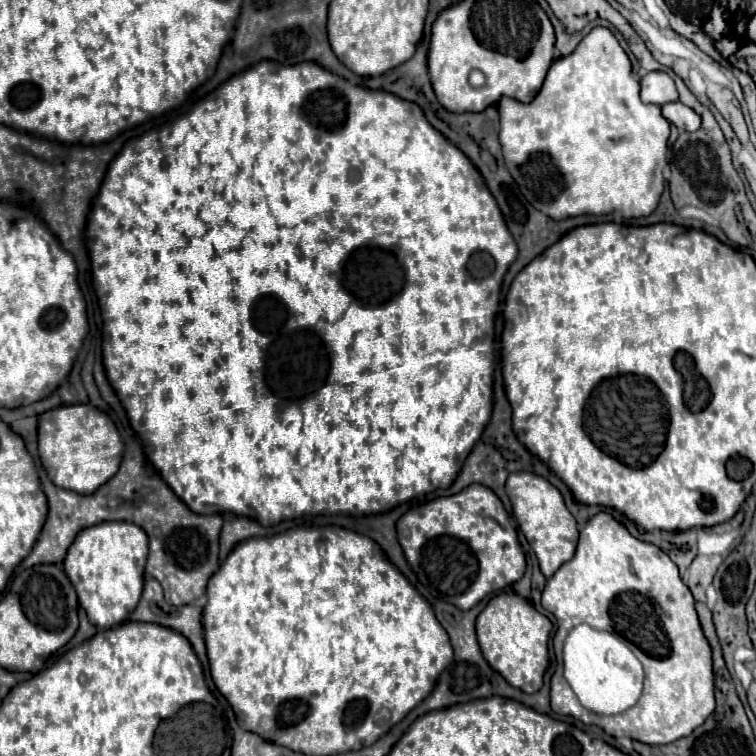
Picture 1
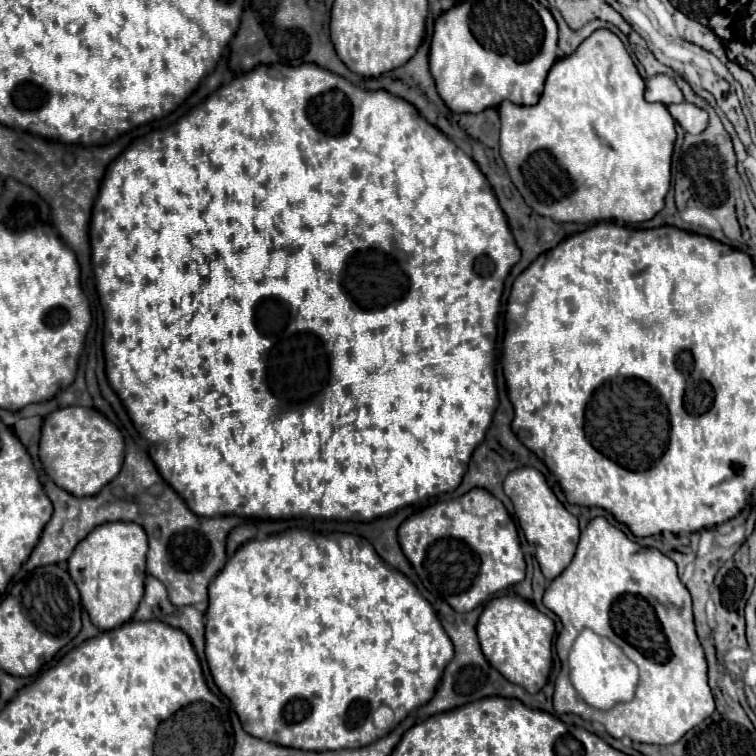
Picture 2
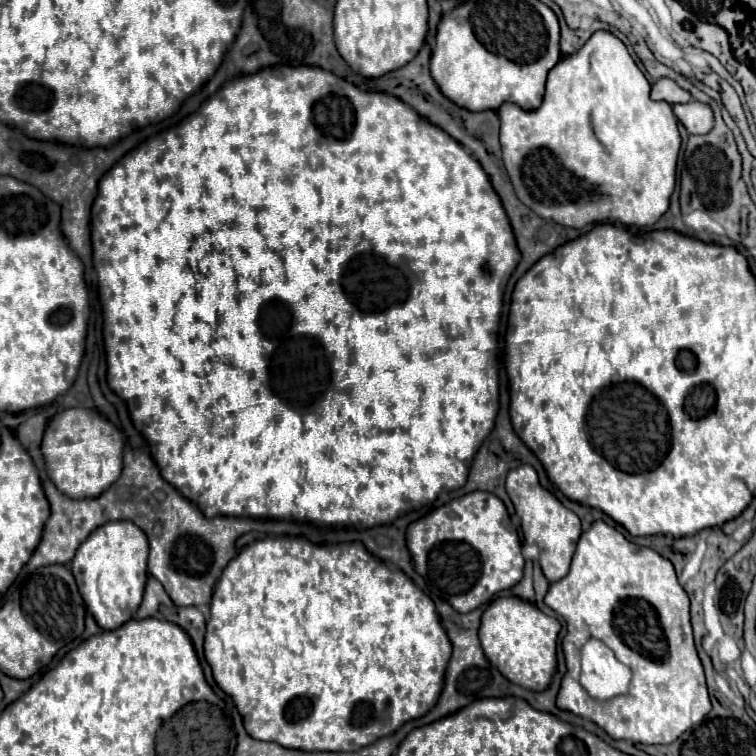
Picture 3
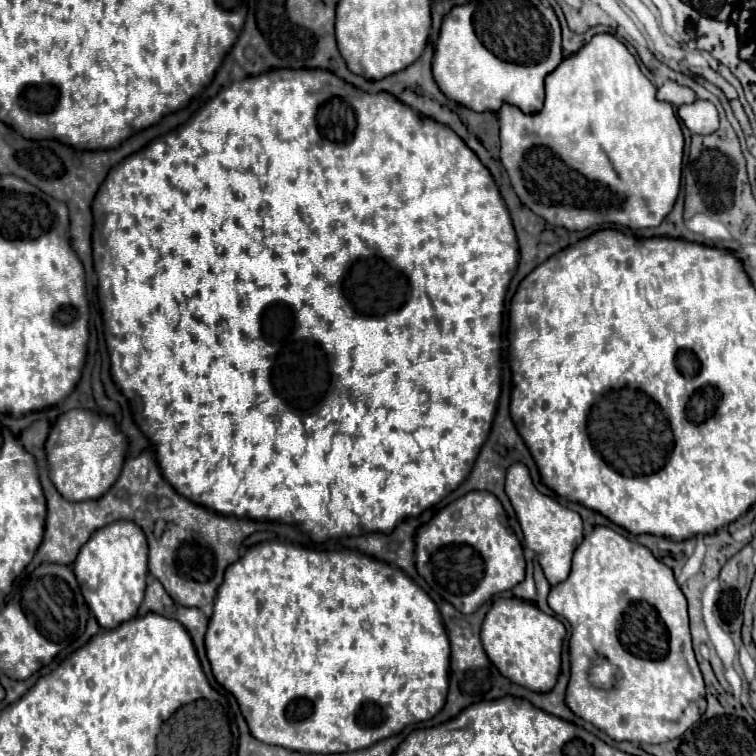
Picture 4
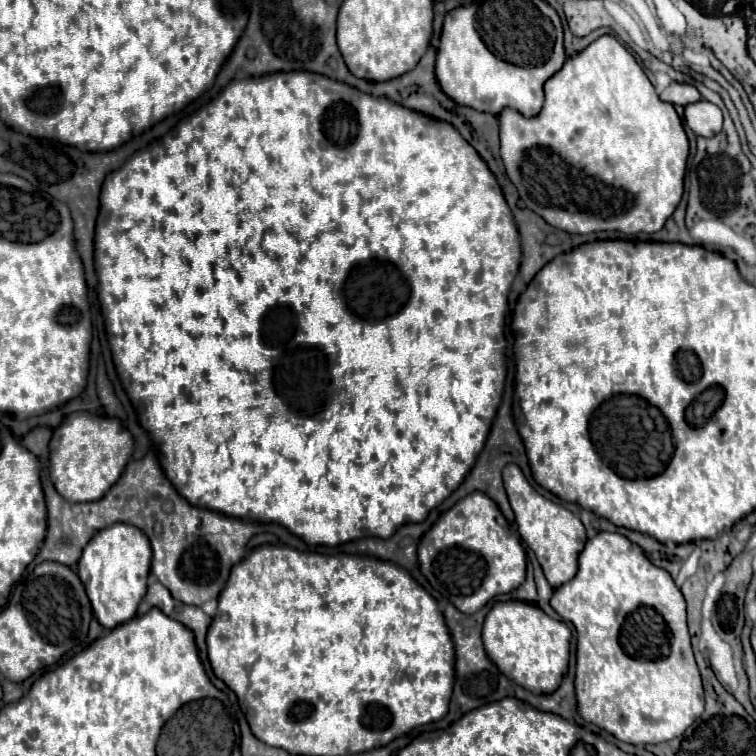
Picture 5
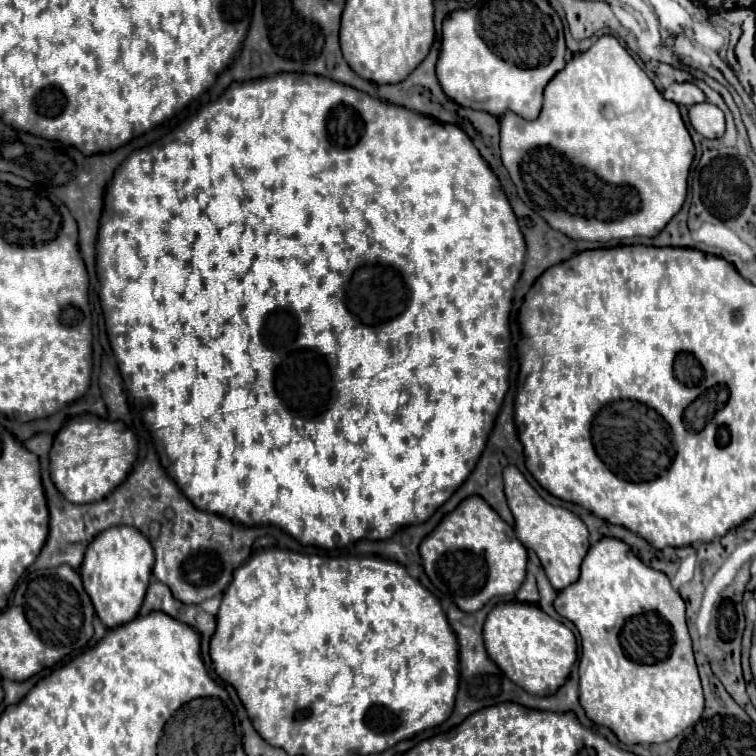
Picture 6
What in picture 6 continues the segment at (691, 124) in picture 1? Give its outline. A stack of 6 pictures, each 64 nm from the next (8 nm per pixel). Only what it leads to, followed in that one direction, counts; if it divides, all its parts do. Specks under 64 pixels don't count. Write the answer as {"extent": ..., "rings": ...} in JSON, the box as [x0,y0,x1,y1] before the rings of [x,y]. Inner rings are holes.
{"extent":[690,102,724,138],"rings":[[[702,102],[702,104],[694,104],[690,108],[690,124],[694,126],[694,130],[698,134],[702,134],[704,138],[720,138],[724,134],[724,114],[718,106]]]}

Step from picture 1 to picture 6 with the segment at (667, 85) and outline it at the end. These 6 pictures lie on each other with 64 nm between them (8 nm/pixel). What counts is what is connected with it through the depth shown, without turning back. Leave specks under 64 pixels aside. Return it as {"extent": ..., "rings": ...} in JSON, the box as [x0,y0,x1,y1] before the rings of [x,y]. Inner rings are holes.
{"extent":[664,82,706,106],"rings":[[[672,82],[666,90],[664,90],[664,98],[666,100],[672,100],[676,104],[684,104],[684,106],[694,106],[698,102],[704,102],[706,96],[704,92],[690,84],[690,82],[684,82],[684,84],[678,84],[678,82]]]}

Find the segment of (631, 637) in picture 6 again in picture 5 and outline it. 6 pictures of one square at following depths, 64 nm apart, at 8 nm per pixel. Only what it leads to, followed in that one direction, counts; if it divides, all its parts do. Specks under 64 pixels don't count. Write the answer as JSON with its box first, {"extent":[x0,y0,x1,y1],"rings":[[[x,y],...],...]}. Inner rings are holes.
{"extent":[550,532,704,744],"rings":[[[600,532],[598,536],[594,536],[592,540],[586,542],[580,560],[578,560],[578,574],[562,584],[560,588],[554,590],[554,596],[550,600],[552,608],[568,622],[574,624],[576,632],[578,632],[578,648],[576,648],[576,700],[578,700],[578,712],[586,722],[592,722],[604,730],[608,730],[612,736],[616,736],[622,742],[628,744],[658,744],[658,742],[668,742],[676,736],[680,736],[694,720],[700,718],[700,714],[704,712],[704,690],[702,690],[702,680],[700,680],[700,672],[692,654],[692,646],[690,646],[690,634],[688,634],[688,626],[686,626],[686,602],[682,592],[676,588],[672,576],[654,566],[642,552],[642,548],[634,542],[630,542],[628,538],[620,536],[620,534],[612,534],[612,532]]]}

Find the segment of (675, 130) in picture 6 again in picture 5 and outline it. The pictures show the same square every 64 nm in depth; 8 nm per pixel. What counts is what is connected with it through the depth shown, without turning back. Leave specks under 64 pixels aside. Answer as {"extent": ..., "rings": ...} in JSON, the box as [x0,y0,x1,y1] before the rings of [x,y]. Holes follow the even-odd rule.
{"extent":[500,36,690,236],"rings":[[[600,36],[546,80],[546,102],[538,116],[524,118],[504,108],[500,120],[500,156],[522,202],[550,226],[568,234],[622,232],[626,236],[662,230],[684,194],[690,142],[674,106],[662,102],[636,58],[614,38]]]}

